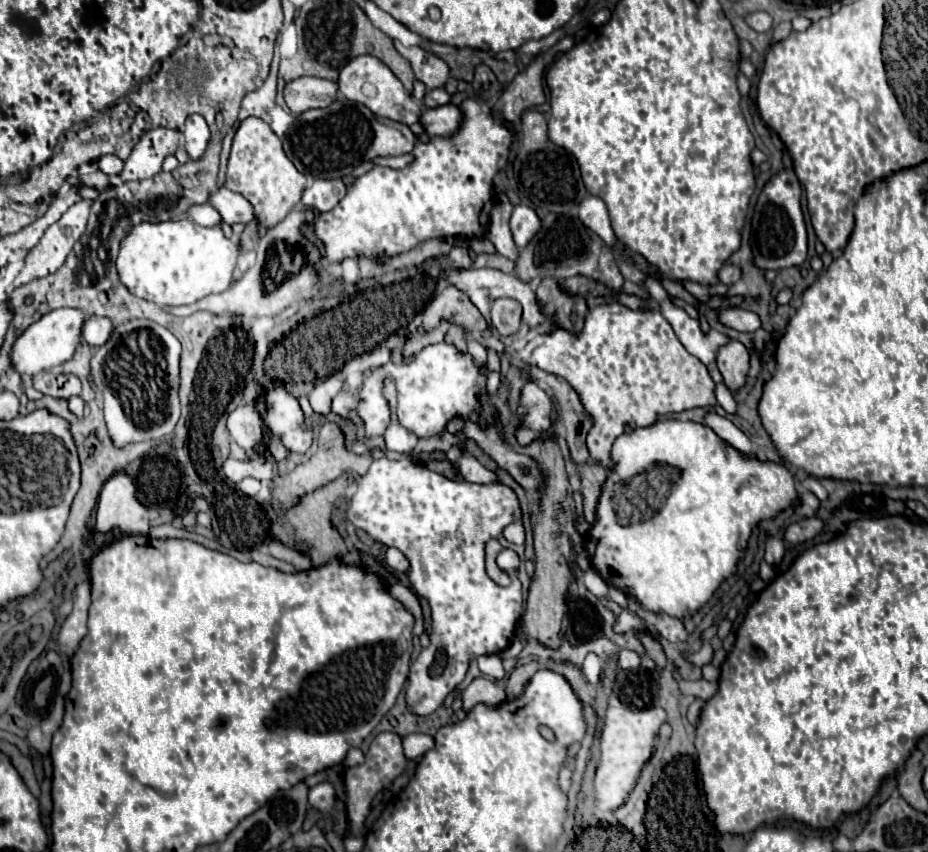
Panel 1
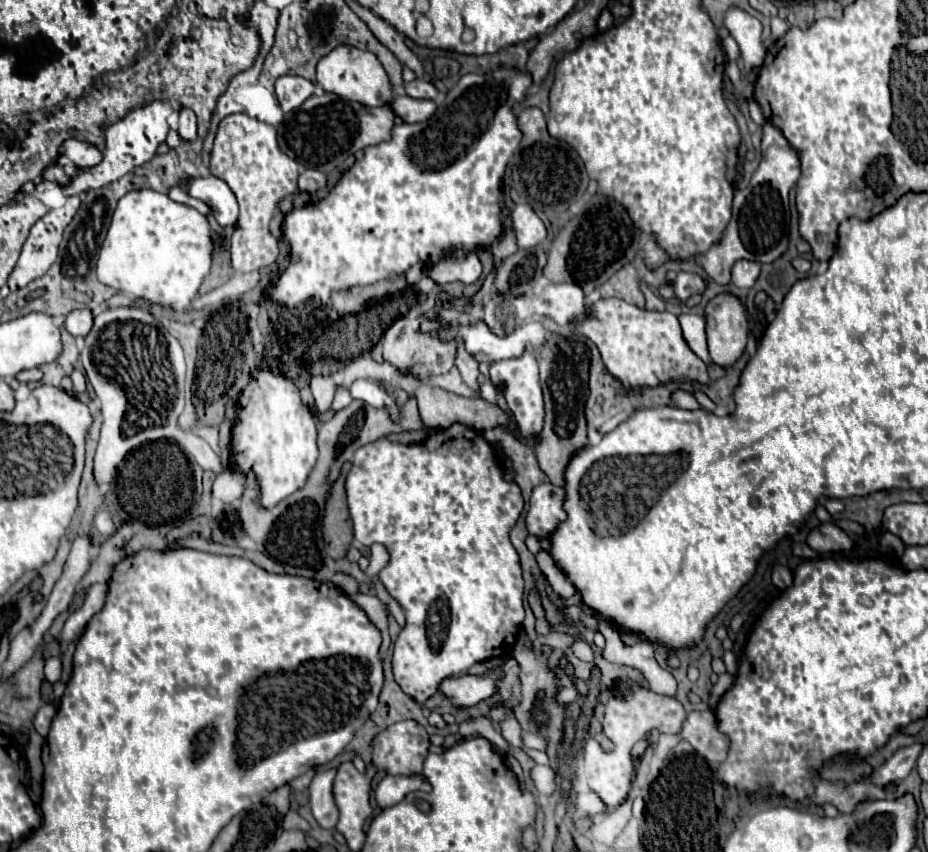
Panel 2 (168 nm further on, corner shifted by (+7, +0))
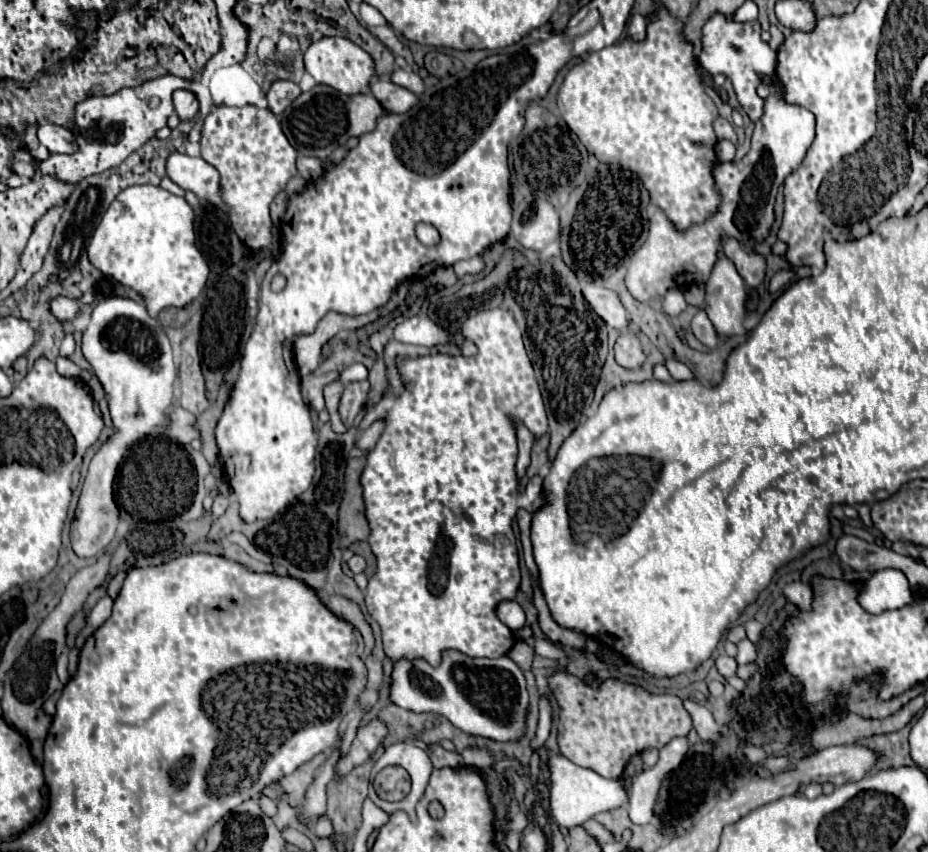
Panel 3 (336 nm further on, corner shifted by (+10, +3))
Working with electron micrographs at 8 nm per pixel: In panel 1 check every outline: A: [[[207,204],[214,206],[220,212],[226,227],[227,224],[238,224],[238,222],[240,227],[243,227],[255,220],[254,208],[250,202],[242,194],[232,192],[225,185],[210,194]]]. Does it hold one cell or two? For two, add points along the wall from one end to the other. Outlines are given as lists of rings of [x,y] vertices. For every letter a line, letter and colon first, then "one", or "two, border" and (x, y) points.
A: one

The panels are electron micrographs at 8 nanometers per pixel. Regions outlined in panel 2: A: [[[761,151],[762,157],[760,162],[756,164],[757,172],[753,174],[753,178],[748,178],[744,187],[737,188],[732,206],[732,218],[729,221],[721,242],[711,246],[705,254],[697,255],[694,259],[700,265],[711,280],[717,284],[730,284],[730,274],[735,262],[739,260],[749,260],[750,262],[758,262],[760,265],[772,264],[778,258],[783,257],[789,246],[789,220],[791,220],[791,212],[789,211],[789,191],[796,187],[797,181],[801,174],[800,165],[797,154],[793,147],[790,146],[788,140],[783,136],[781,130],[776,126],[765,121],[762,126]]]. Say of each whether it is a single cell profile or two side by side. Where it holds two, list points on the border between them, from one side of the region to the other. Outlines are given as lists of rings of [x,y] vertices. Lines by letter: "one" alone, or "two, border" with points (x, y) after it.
A: one

